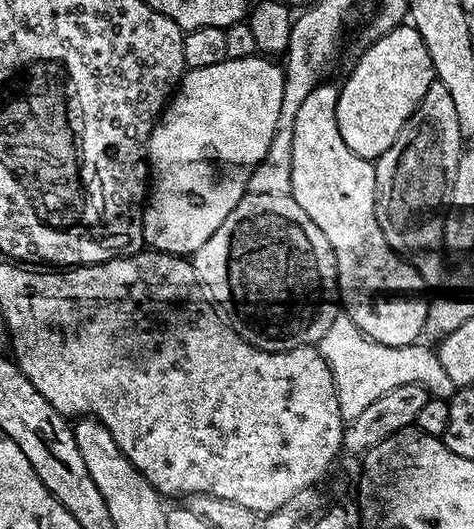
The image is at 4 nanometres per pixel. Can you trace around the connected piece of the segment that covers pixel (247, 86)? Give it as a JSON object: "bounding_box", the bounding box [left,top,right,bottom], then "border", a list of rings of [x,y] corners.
{"bounding_box":[142,56,285,256],"border":[[[255,56],[244,60],[232,60],[227,58],[220,64],[212,64],[212,68],[196,68],[187,70],[182,75],[182,81],[173,91],[172,97],[167,101],[163,111],[158,115],[158,122],[152,128],[150,143],[146,149],[148,159],[148,197],[142,211],[142,240],[151,250],[159,250],[165,254],[177,254],[179,256],[192,256],[200,248],[200,244],[208,241],[208,236],[224,224],[228,212],[236,208],[236,204],[247,193],[246,185],[248,176],[254,171],[254,165],[268,152],[268,144],[272,144],[272,136],[276,132],[276,120],[280,120],[280,103],[284,101],[284,78],[285,69],[278,66],[273,57]]]}

